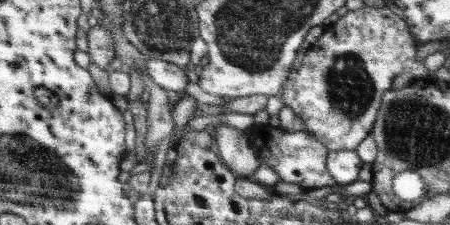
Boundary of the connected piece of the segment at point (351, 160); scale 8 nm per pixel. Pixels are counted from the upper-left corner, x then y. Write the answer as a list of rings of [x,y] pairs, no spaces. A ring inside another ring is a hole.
[[[354,150],[329,151],[327,168],[339,185],[354,186],[364,162]]]

